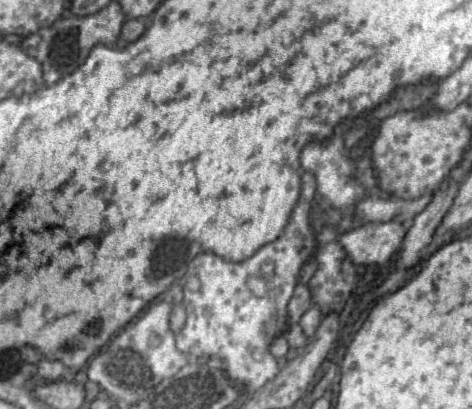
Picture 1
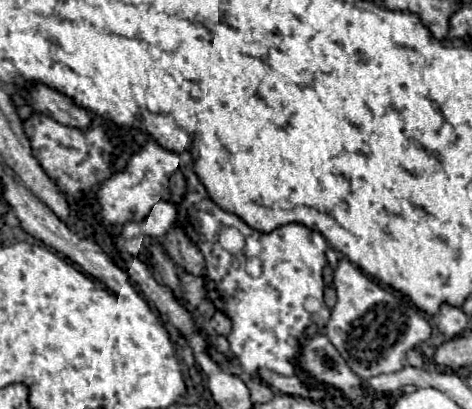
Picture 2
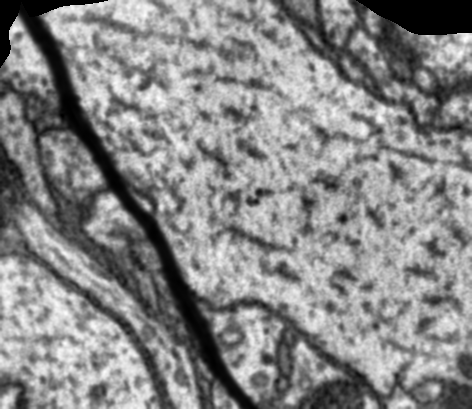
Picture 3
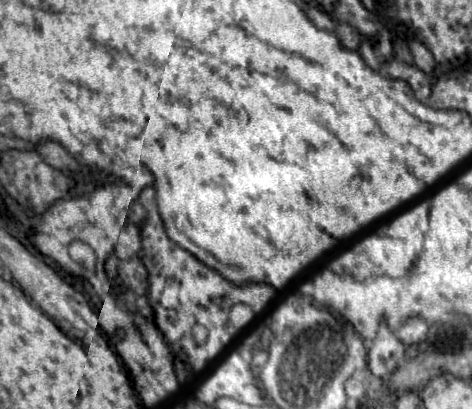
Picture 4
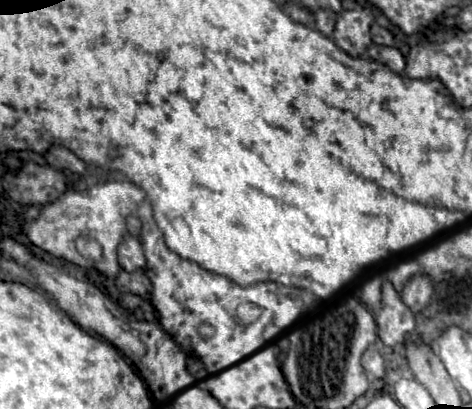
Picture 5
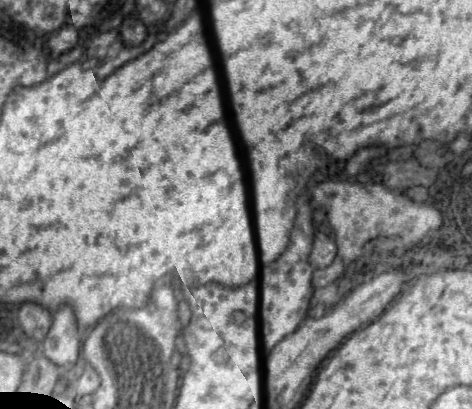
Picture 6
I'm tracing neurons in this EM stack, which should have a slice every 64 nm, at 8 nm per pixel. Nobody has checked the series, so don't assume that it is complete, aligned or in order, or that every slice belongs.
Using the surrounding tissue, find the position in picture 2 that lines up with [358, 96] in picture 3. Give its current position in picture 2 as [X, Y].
[374, 14]

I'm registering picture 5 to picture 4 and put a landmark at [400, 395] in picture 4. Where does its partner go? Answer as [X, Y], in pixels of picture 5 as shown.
[416, 366]

